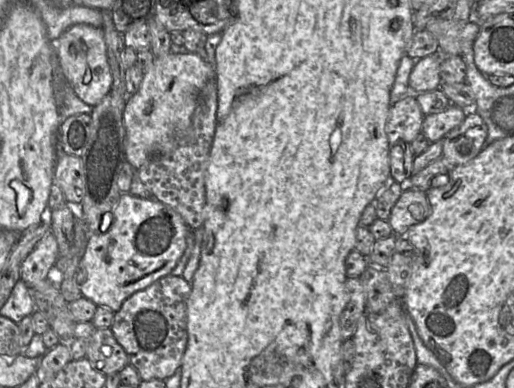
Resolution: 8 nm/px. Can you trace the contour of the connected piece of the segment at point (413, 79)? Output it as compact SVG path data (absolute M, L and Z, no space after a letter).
M430 55L415 61L409 76L409 86L412 93L430 92L440 89L441 55Z

